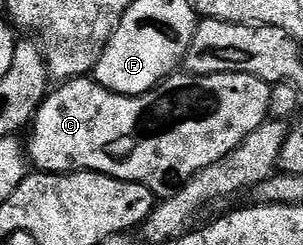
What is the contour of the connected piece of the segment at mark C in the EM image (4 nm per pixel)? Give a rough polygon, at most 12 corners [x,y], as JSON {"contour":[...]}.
{"contour":[[246,72],[141,96],[67,80],[27,140],[43,172],[176,189],[270,119]]}

